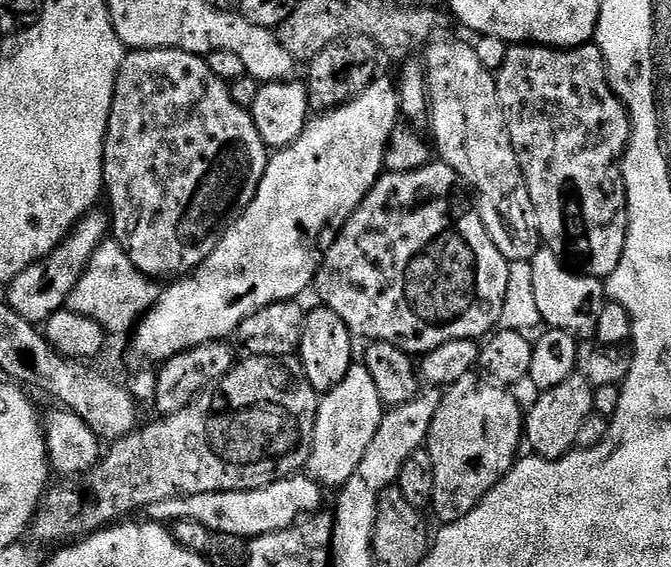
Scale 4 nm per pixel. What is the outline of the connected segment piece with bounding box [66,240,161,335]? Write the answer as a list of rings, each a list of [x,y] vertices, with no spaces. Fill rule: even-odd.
[[[107,240],[100,244],[87,266],[86,271],[78,282],[78,286],[71,292],[67,302],[67,309],[71,312],[88,316],[99,323],[105,333],[129,333],[145,312],[156,304],[161,289],[157,283],[141,274],[130,258],[121,250],[119,243]]]

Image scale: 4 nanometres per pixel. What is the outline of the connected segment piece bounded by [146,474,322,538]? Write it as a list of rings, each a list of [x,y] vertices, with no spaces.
[[[307,474],[287,476],[265,488],[249,492],[211,492],[210,494],[190,494],[170,498],[166,502],[154,502],[146,509],[146,516],[152,522],[171,522],[189,520],[202,522],[211,533],[236,535],[253,538],[271,532],[285,531],[309,514],[321,511],[321,485]]]

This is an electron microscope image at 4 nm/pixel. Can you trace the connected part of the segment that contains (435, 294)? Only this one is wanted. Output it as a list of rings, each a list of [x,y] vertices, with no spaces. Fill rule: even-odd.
[[[433,162],[410,174],[384,172],[319,261],[314,281],[319,303],[334,310],[353,337],[381,340],[409,354],[433,352],[451,340],[487,337],[500,322],[510,262],[494,246],[473,204],[473,193],[449,164]]]

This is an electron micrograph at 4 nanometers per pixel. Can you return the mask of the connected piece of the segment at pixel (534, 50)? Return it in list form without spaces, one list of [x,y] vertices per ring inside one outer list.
[[[594,42],[577,48],[518,44],[507,49],[505,61],[494,75],[504,125],[520,163],[526,190],[530,190],[530,202],[534,202],[543,247],[575,271],[607,281],[618,270],[626,246],[628,195],[620,163],[632,137],[632,119],[628,107],[608,85],[602,50]]]

